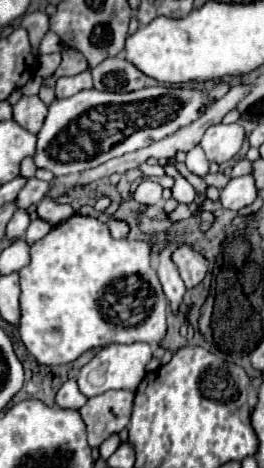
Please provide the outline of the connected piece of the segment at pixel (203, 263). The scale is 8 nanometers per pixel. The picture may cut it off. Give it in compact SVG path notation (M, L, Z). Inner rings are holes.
M181 246L173 252L173 260L175 264L179 266L179 272L181 272L181 278L185 282L187 288L193 288L197 286L203 278L205 278L205 272L207 272L207 260L197 254L195 250L191 250L189 246Z

